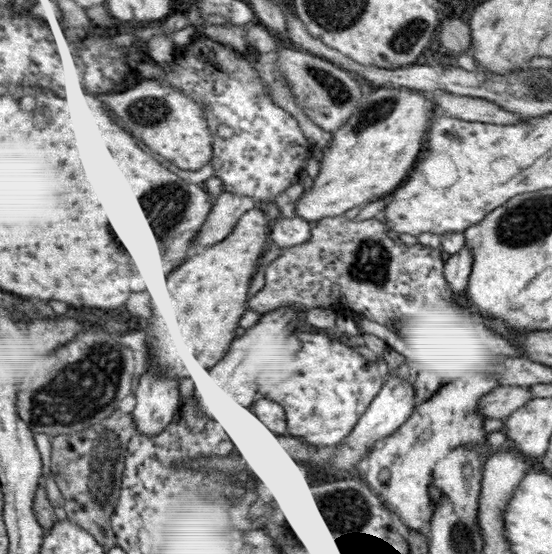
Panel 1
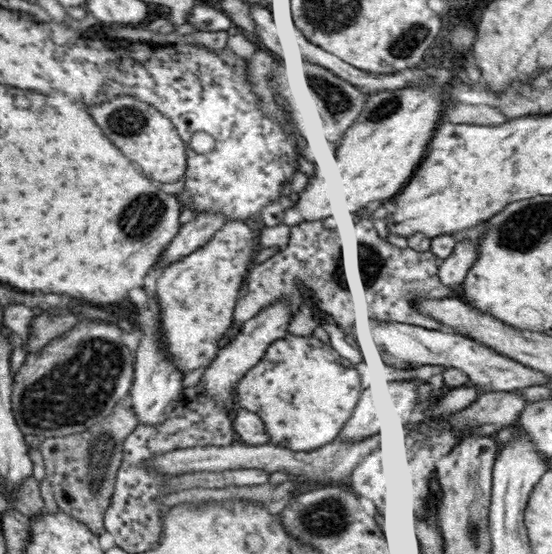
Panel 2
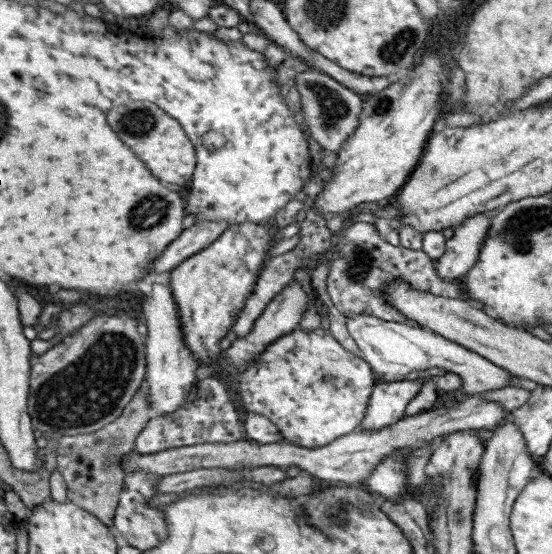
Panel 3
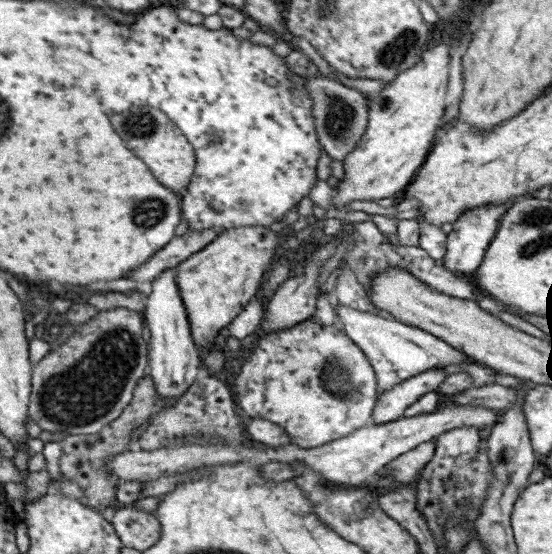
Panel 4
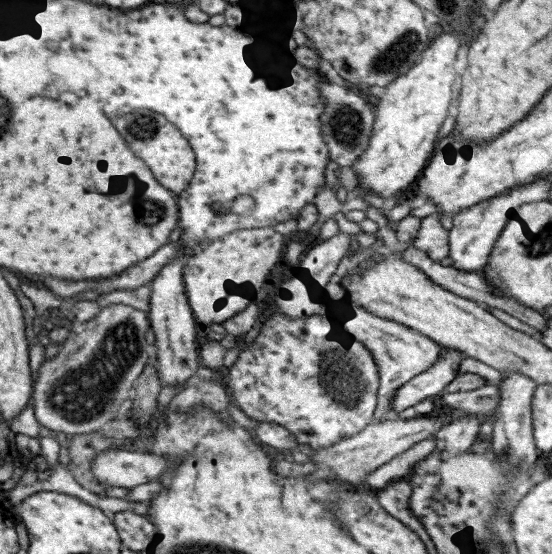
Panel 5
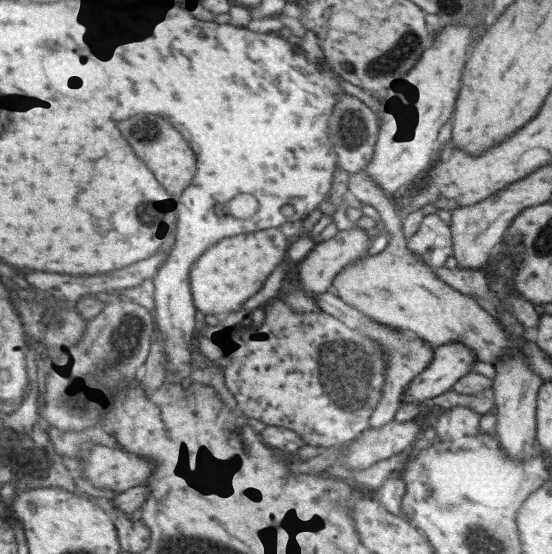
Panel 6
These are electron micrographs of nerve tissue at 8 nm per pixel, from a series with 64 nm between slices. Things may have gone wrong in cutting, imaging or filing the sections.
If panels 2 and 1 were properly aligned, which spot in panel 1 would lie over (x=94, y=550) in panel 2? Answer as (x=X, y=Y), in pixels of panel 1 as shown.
(x=98, y=552)

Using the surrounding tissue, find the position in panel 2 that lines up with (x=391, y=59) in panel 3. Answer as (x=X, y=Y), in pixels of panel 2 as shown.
(x=401, y=57)

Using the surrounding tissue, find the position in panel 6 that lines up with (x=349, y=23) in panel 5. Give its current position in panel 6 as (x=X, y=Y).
(x=349, y=23)

